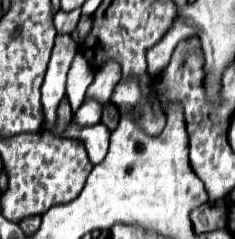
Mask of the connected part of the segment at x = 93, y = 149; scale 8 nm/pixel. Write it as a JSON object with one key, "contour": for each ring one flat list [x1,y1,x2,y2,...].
{"contour":[[70,123,62,135,64,139,76,139,80,143,84,143,86,151,88,151,88,159,98,165,102,163,102,159,106,157,108,153,108,145,110,145,110,131,98,123,94,127,78,127,76,123]]}

